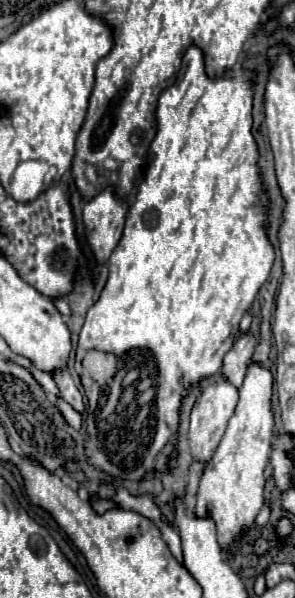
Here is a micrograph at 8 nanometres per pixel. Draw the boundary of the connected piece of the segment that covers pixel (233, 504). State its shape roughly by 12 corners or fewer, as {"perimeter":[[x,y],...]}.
{"perimeter":[[250,363],[198,487],[222,549],[264,505],[272,373]]}

